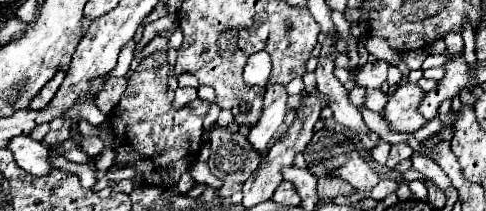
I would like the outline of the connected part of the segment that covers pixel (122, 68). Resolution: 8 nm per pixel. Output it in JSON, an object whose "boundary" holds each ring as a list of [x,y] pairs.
{"boundary":[[[132,39],[124,46],[124,48],[122,48],[116,68],[114,68],[106,78],[112,78],[112,76],[126,76],[126,72],[128,72],[128,68],[130,68],[130,62],[132,62],[132,58],[134,58],[134,56],[132,56],[134,46],[136,46],[136,42]]]}

